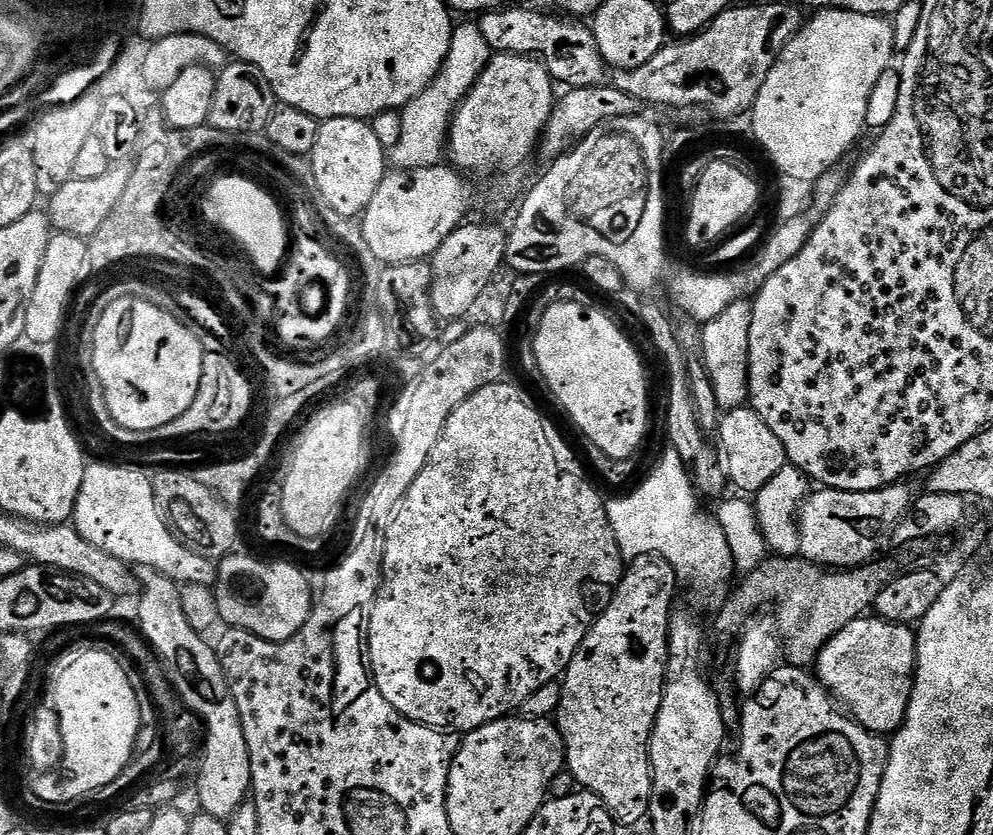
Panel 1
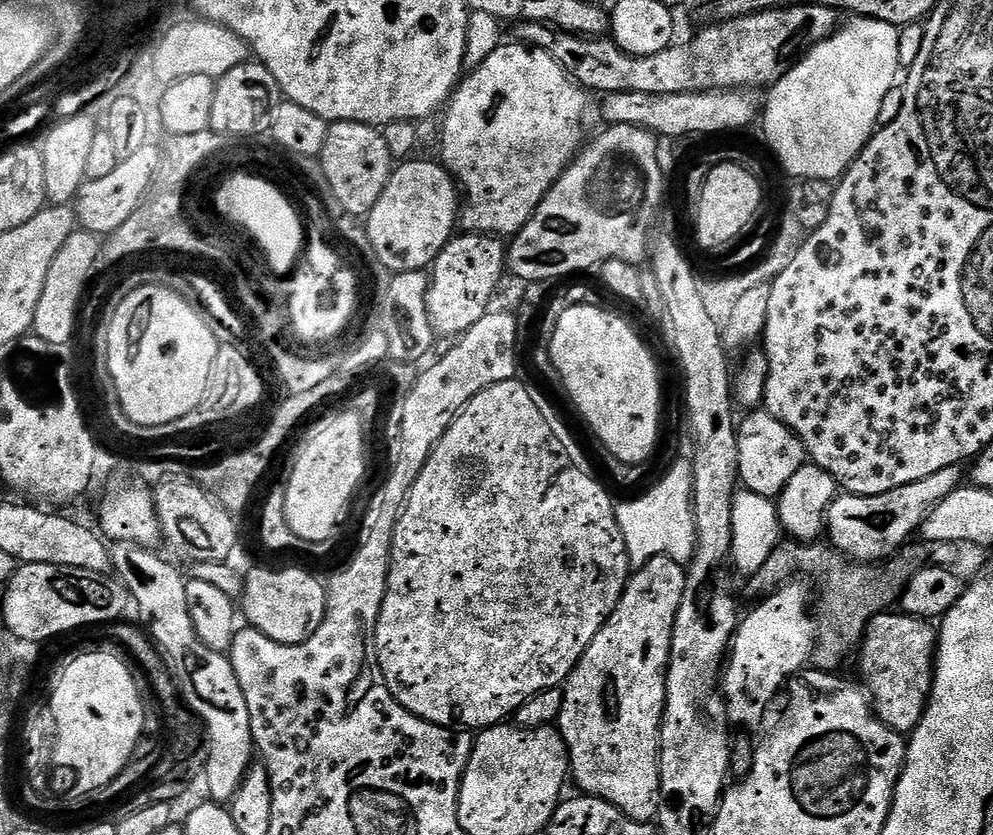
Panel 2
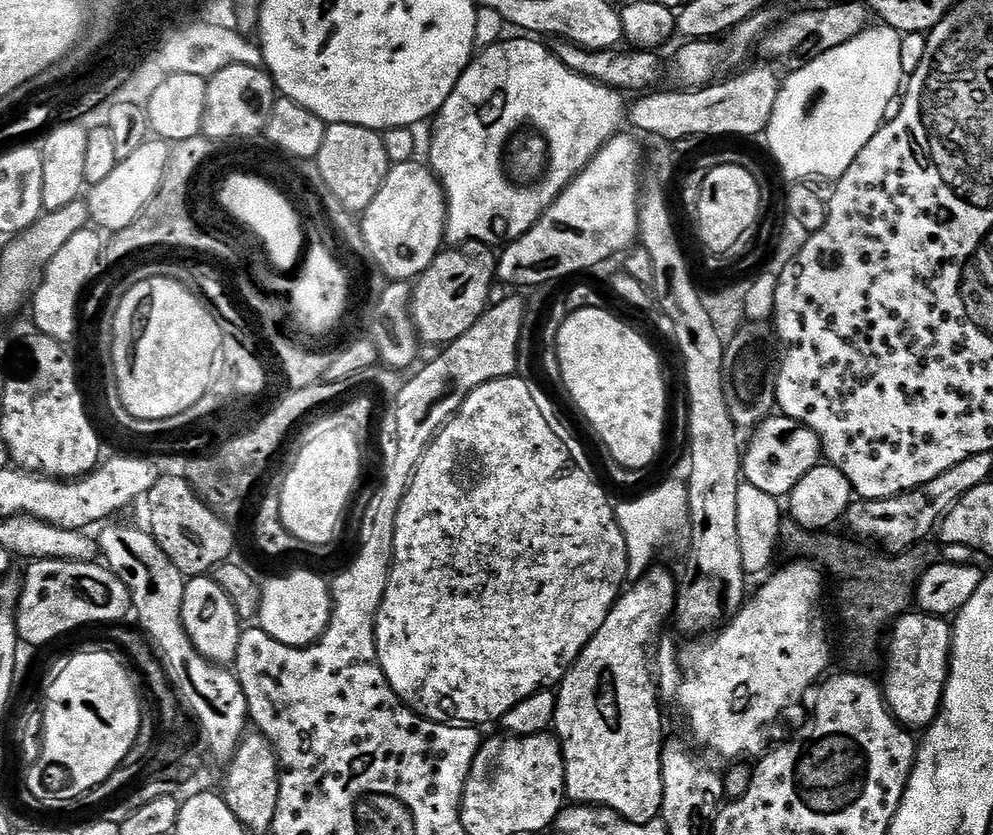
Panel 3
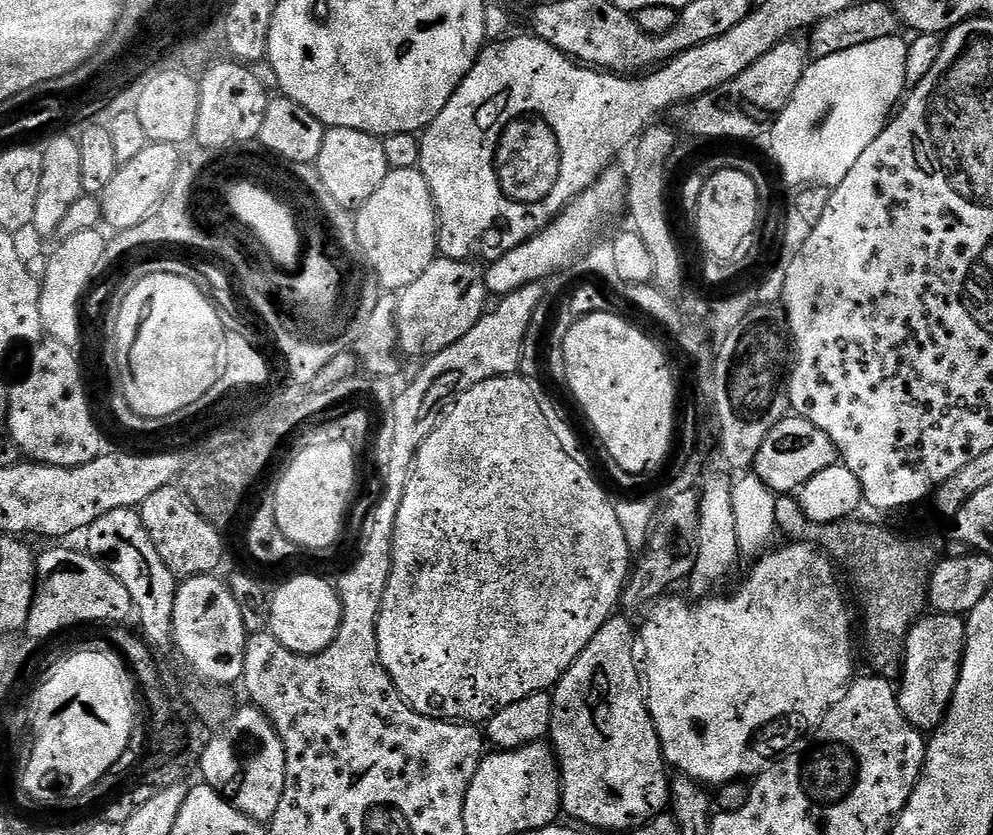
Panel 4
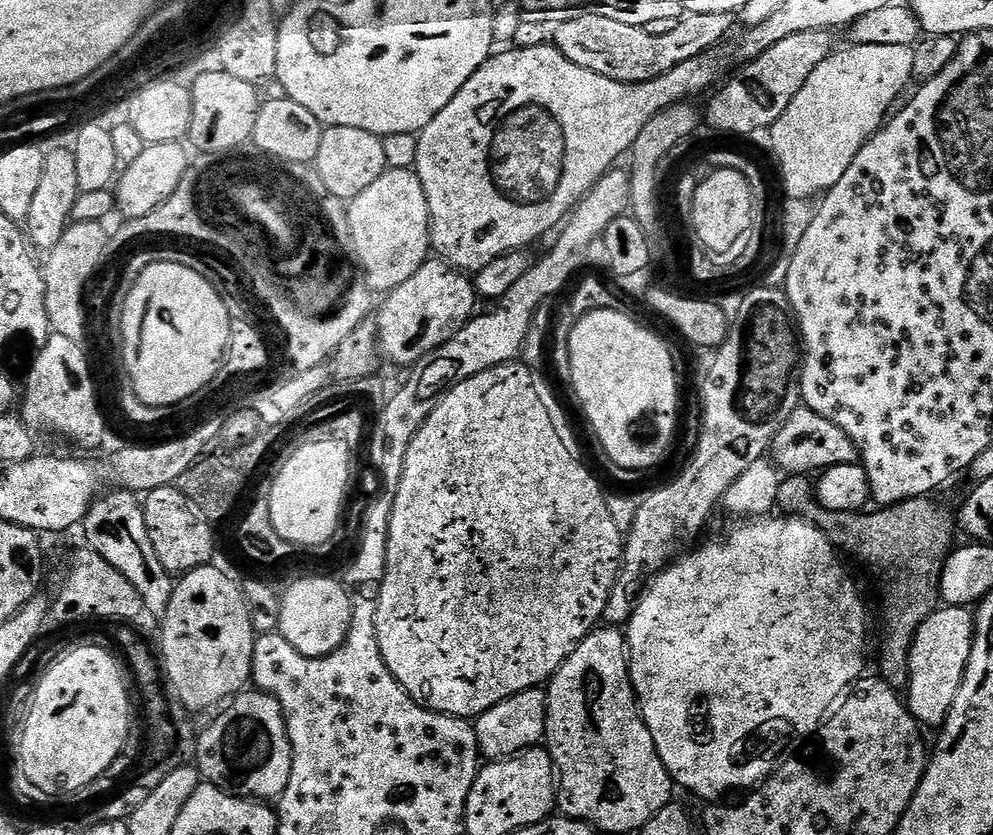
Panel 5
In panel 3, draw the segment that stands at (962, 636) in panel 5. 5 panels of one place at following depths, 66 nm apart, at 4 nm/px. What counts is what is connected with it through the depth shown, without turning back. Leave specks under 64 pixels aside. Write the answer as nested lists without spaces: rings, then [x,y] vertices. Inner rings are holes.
[[[909,610],[891,625],[890,633],[892,637],[888,640],[888,669],[884,672],[884,680],[882,679],[882,691],[884,694],[884,703],[887,704],[889,712],[893,718],[898,721],[903,727],[909,730],[927,729],[928,725],[936,719],[937,713],[940,712],[940,699],[944,696],[944,683],[948,680],[948,657],[950,655],[950,643],[952,641],[952,625],[945,617],[942,616],[929,616],[927,612],[919,610]]]

